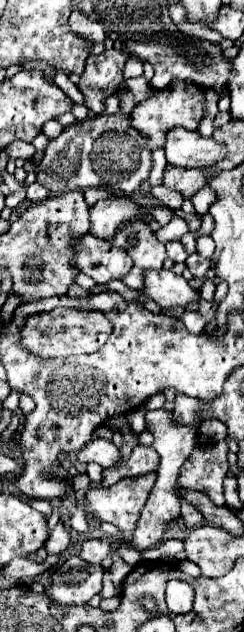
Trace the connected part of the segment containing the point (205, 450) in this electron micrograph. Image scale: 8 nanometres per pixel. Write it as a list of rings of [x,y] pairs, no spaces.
[[[228,443],[196,445],[179,475],[179,485],[186,489],[204,491],[214,503],[224,505],[222,481],[228,473]]]

